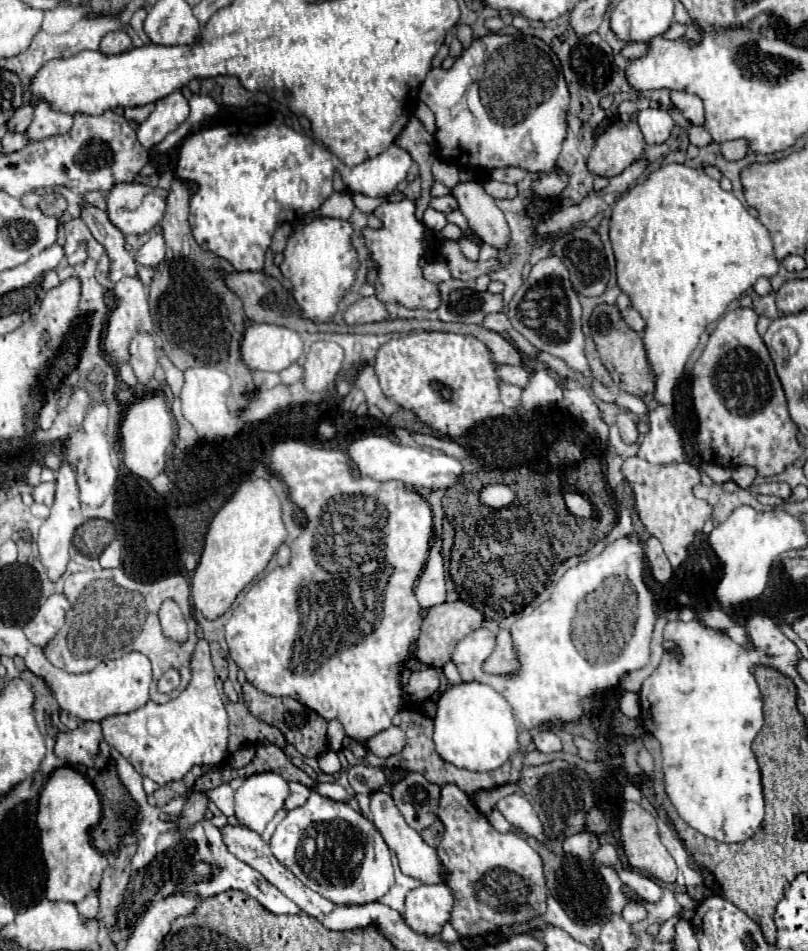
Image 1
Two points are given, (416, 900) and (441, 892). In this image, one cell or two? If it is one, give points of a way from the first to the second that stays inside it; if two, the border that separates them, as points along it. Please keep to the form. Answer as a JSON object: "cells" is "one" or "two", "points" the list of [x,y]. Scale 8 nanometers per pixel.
{"cells":"one","points":[[421,892]]}

